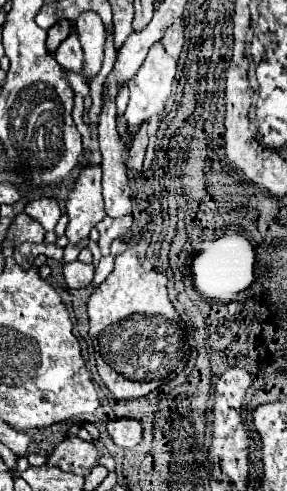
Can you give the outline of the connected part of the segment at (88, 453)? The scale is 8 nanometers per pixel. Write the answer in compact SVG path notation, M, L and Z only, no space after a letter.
M65 437L47 457L47 463L61 467L67 473L87 475L95 467L99 457L101 451L93 443L87 443L79 437Z

